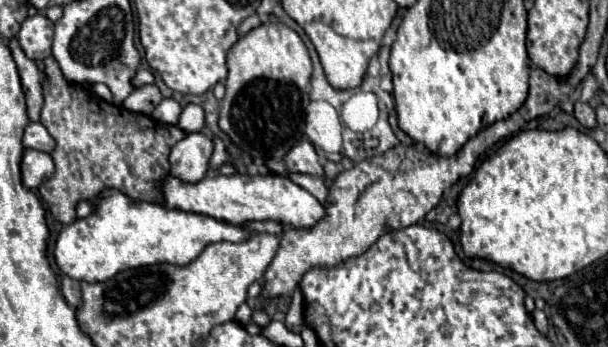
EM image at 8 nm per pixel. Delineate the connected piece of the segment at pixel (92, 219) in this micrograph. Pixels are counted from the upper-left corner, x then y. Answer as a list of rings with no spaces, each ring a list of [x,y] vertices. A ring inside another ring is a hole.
[[[105,190],[91,216],[79,218],[59,232],[53,256],[61,272],[69,278],[103,282],[125,268],[151,266],[161,262],[185,266],[195,260],[211,242],[241,242],[247,236],[247,230],[211,216],[187,214],[149,202],[135,202],[117,190]]]

